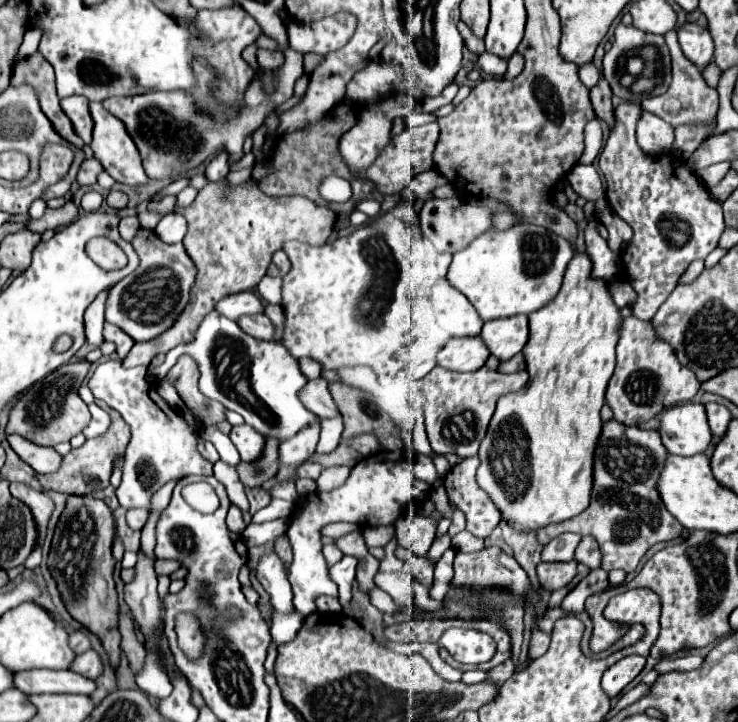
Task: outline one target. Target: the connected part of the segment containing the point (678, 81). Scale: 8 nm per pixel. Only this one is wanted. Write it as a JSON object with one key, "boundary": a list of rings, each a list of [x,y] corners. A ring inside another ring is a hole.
{"boundary":[[[670,29],[666,35],[666,45],[670,49],[672,55],[672,83],[668,87],[668,91],[664,95],[658,97],[648,97],[642,101],[644,111],[650,111],[654,115],[658,115],[660,119],[664,119],[668,125],[678,127],[684,123],[698,123],[698,121],[712,121],[716,119],[716,109],[718,109],[718,91],[716,87],[710,87],[704,77],[702,71],[692,65],[692,61],[688,61],[680,49],[678,37],[676,37],[676,29]]]}

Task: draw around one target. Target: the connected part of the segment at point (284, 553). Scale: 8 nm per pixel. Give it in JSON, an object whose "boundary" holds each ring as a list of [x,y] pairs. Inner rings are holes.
{"boundary":[[[286,535],[276,539],[276,553],[282,557],[282,561],[286,563],[286,569],[288,569],[288,565],[292,563],[292,547],[290,547],[290,541]]]}

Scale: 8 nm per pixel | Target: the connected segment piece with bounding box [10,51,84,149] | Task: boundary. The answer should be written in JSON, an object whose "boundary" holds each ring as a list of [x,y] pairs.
{"boundary":[[[36,51],[30,57],[16,57],[10,85],[14,85],[14,87],[18,87],[18,85],[34,87],[44,115],[50,119],[50,123],[60,133],[60,137],[64,137],[66,141],[70,141],[72,145],[76,145],[80,149],[84,147],[80,137],[74,133],[74,127],[68,119],[68,115],[60,107],[60,99],[58,99],[56,87],[54,87],[54,69],[42,53]]]}

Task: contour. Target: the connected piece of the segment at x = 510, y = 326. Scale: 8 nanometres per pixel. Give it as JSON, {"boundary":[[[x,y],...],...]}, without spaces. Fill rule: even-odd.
{"boundary":[[[526,315],[486,321],[484,329],[480,333],[480,337],[488,345],[490,353],[494,357],[498,357],[500,361],[512,359],[514,355],[522,353],[528,343],[528,335],[530,335],[530,329],[528,329]]]}

